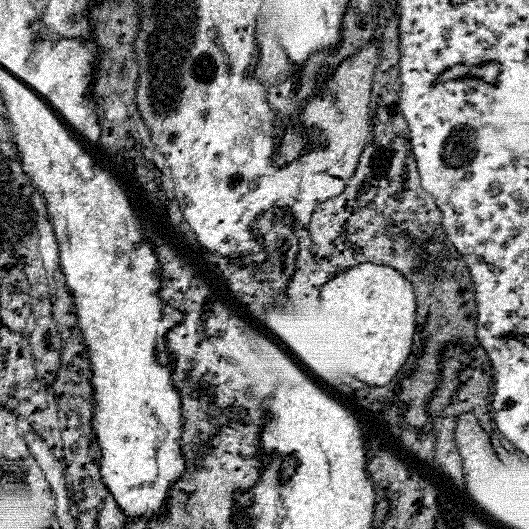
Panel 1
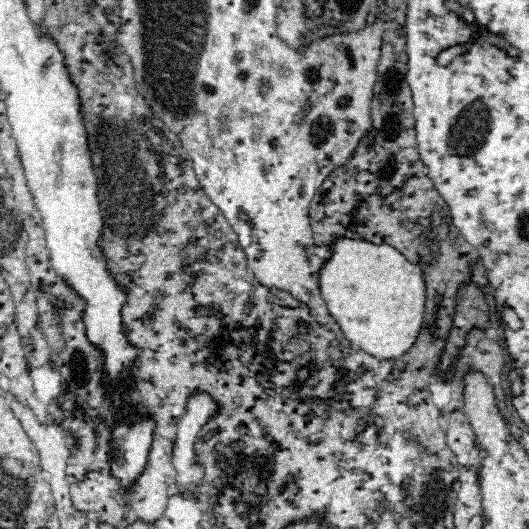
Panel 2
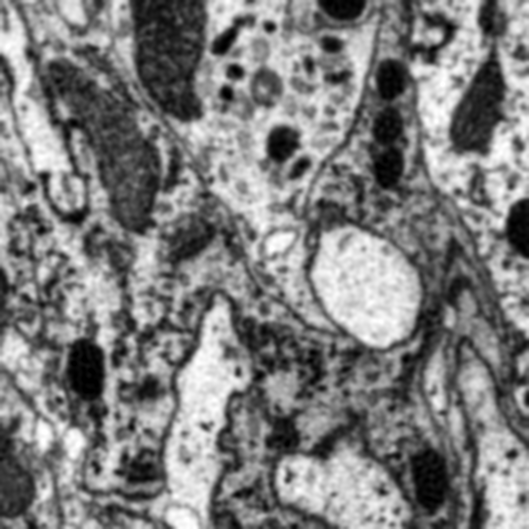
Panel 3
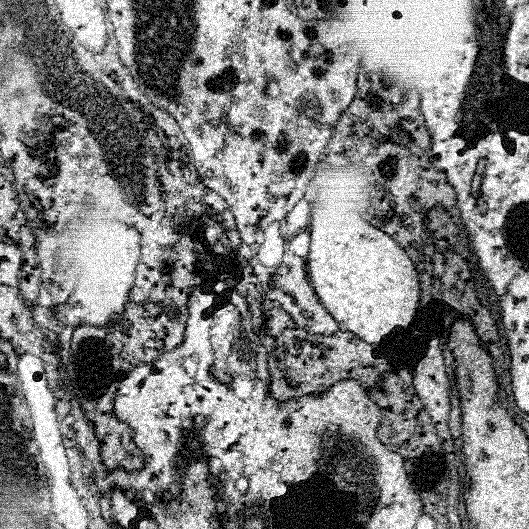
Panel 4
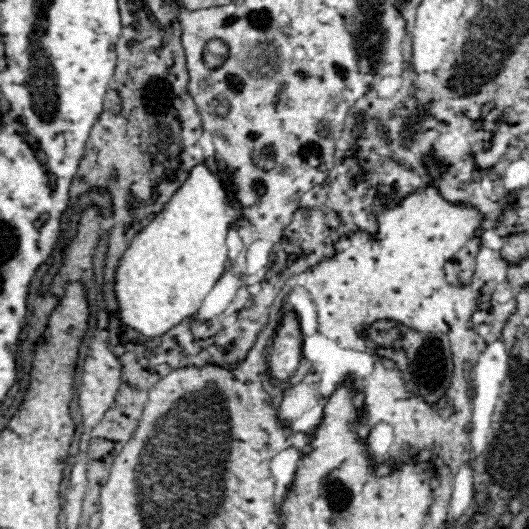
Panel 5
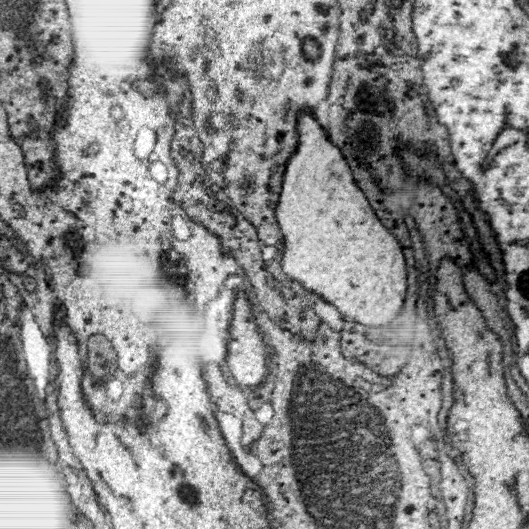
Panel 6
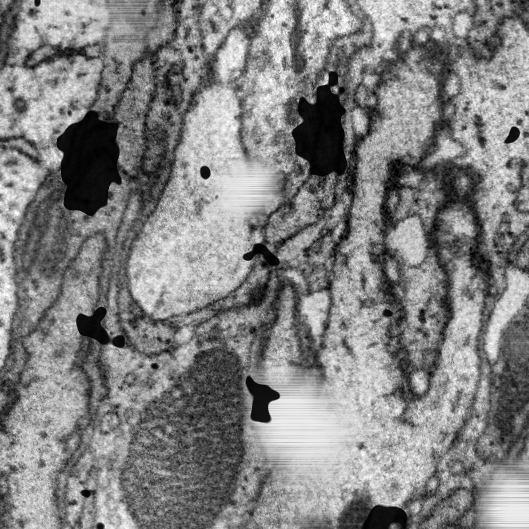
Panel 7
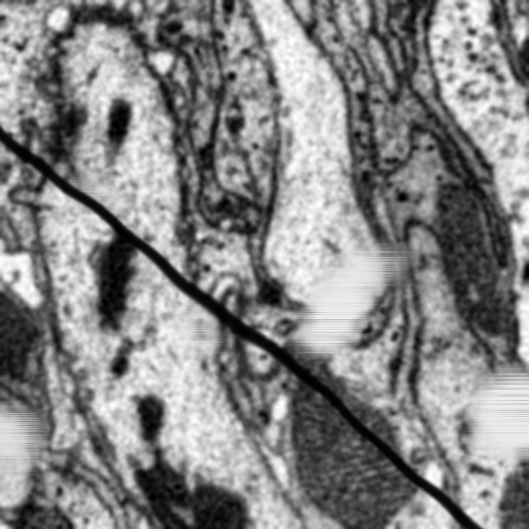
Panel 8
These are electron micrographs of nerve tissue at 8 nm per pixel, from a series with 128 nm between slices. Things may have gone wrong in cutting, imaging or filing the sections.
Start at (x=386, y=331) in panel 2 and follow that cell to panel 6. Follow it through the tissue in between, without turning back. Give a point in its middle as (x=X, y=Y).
(x=334, y=244)

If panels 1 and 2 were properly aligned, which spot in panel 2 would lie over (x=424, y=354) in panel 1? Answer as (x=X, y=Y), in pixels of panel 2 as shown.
(x=438, y=337)

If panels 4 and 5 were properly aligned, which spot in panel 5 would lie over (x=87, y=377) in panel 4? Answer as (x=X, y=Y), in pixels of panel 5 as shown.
(x=441, y=377)

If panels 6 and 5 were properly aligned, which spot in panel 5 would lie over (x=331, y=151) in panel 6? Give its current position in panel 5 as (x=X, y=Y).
(x=197, y=151)

